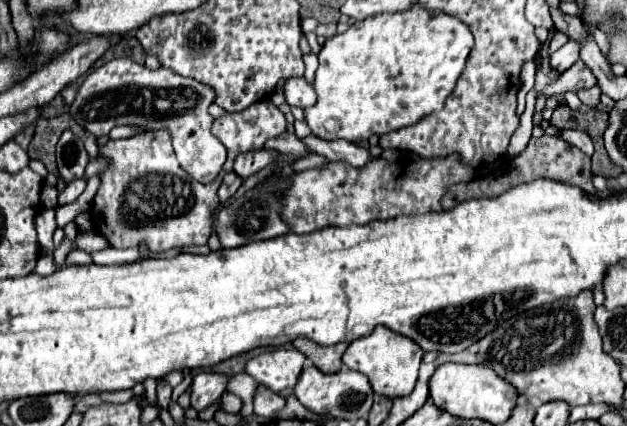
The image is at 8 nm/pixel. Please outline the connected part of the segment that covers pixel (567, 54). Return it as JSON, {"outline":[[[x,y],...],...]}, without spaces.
{"outline":[[[568,42],[568,44],[564,44],[560,50],[556,50],[556,52],[550,56],[552,68],[558,70],[558,72],[564,72],[566,68],[570,68],[570,66],[578,60],[578,54],[580,54],[578,42]]]}

